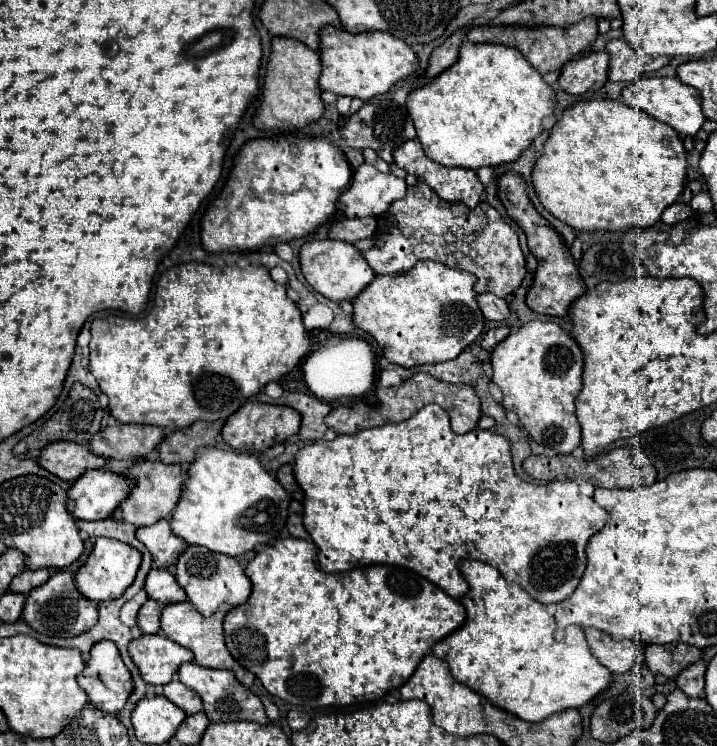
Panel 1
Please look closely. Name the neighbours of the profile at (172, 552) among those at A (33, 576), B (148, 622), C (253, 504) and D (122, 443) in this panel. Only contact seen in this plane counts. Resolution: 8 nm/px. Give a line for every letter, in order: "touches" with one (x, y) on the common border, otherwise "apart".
A: apart
B: apart
C: touches (176, 534)
D: apart

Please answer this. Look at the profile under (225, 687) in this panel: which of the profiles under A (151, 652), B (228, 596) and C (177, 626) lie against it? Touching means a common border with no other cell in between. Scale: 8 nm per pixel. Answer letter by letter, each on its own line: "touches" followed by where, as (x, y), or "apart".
A: touches (180, 666)
B: apart
C: touches (224, 669)

